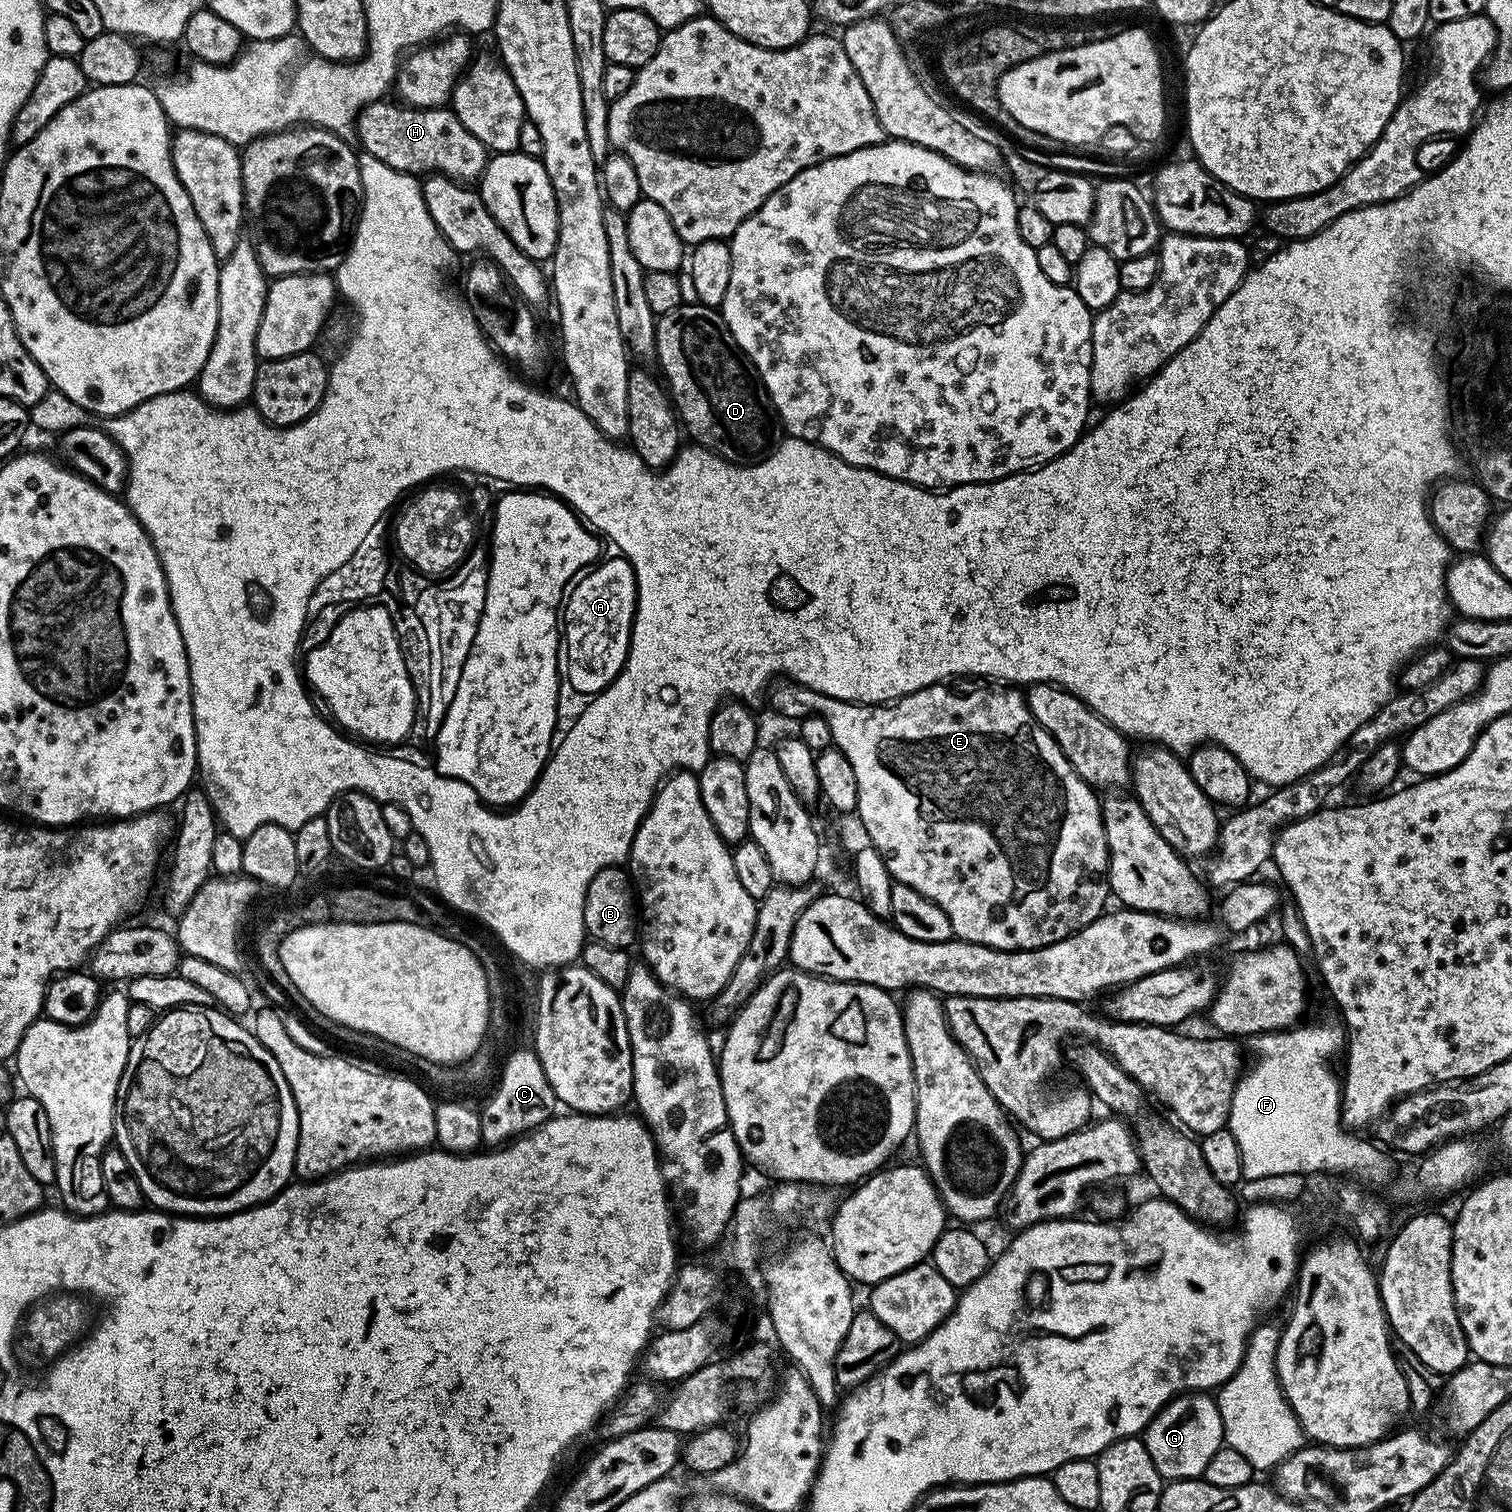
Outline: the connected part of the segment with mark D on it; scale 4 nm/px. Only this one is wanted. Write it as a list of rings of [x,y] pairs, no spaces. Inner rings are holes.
[[[699,302],[694,304],[682,303],[674,310],[670,310],[670,314],[662,314],[656,321],[656,360],[660,364],[659,371],[664,371],[663,379],[666,381],[667,391],[670,393],[670,399],[678,413],[679,419],[685,425],[692,424],[692,437],[695,443],[701,448],[708,448],[716,455],[724,460],[734,464],[756,464],[759,460],[764,460],[771,454],[776,445],[782,439],[782,425],[780,423],[780,415],[776,413],[775,406],[772,405],[772,399],[764,384],[760,381],[760,376],[756,372],[756,368],[752,365],[752,359],[742,350],[742,346],[738,346],[738,342],[734,342],[734,334],[730,334],[730,326],[726,326],[723,315],[717,309],[708,308]]]

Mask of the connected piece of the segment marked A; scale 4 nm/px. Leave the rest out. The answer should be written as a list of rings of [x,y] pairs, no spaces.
[[[602,528],[602,556],[598,558],[598,572],[586,580],[584,592],[574,596],[572,602],[572,670],[576,670],[576,686],[594,690],[602,686],[620,666],[622,656],[628,652],[626,642],[632,641],[632,619],[636,617],[636,568],[632,556],[620,548],[619,541],[608,538]]]

